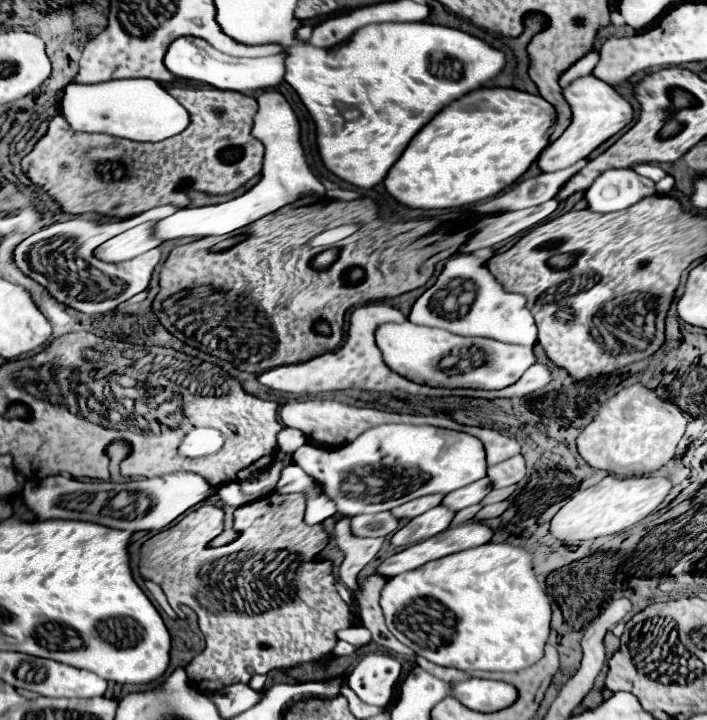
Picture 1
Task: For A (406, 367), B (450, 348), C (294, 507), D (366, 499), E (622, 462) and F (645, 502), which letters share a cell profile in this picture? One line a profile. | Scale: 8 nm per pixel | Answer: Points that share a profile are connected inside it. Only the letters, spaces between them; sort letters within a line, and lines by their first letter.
A B
C
D
E
F

